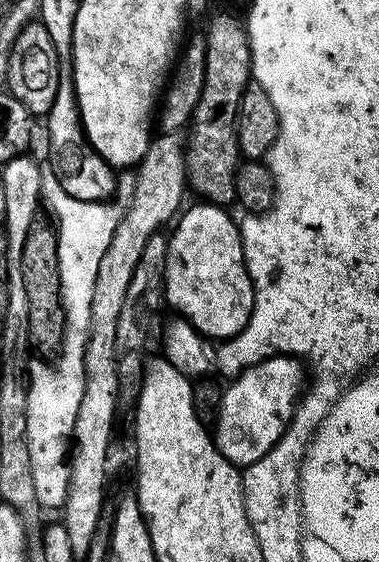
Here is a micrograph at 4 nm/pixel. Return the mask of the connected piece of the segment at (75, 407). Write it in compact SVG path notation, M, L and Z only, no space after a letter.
M62 190L55 192L59 207L68 215L62 227L66 233L62 234L56 247L56 258L59 271L61 273L62 298L66 309L66 336L62 338L62 349L57 352L56 365L38 364L33 375L28 379L28 453L32 462L32 473L35 478L36 497L41 508L56 509L63 508L68 493L71 462L70 462L70 440L74 434L75 423L80 419L80 407L84 399L84 393L88 391L88 370L84 365L85 347L88 341L88 332L90 330L90 307L92 307L92 295L94 294L94 284L100 260L107 253L108 245L112 241L113 234L117 225L120 224L122 216L125 213L125 206L120 202L87 200L74 198L71 195L63 193Z

